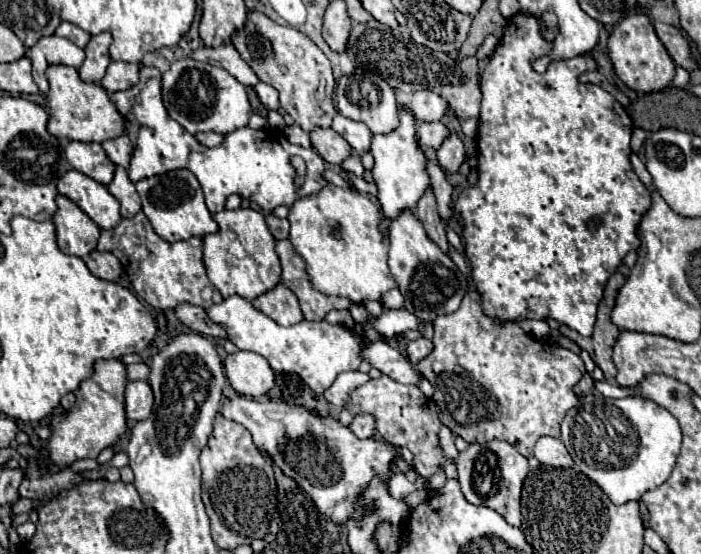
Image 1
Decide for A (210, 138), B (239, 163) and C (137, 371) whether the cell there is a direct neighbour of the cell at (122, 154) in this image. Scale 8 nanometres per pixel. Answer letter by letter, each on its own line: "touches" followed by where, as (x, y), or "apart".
A: apart
B: touches (130, 159)
C: apart

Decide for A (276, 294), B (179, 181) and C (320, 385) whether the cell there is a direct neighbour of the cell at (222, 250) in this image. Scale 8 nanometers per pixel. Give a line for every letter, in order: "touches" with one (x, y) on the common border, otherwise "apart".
A: touches (267, 291)
B: touches (215, 231)
C: touches (239, 295)

